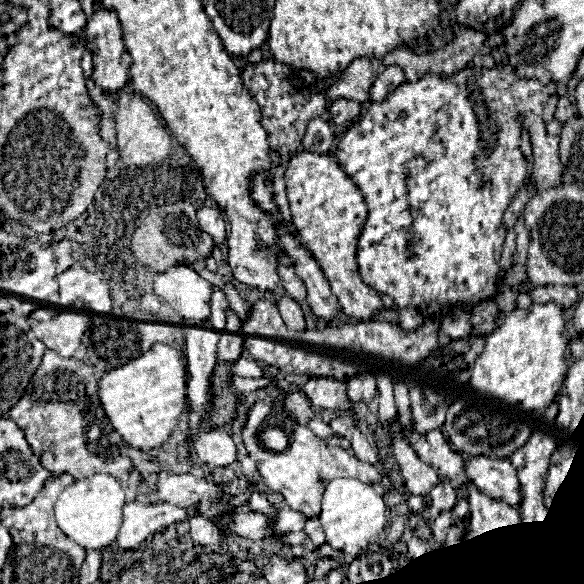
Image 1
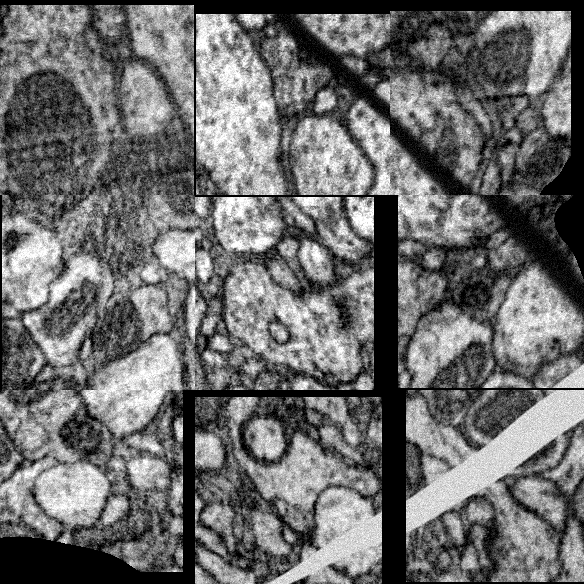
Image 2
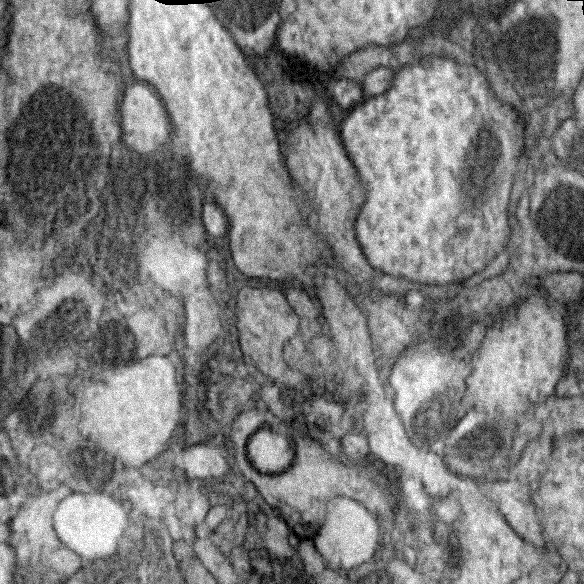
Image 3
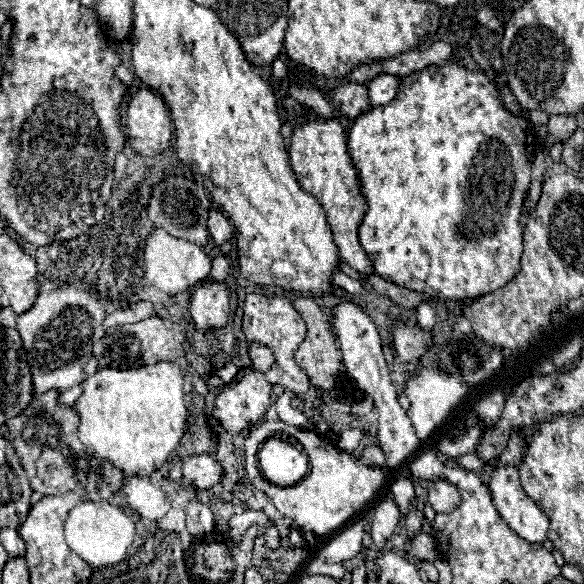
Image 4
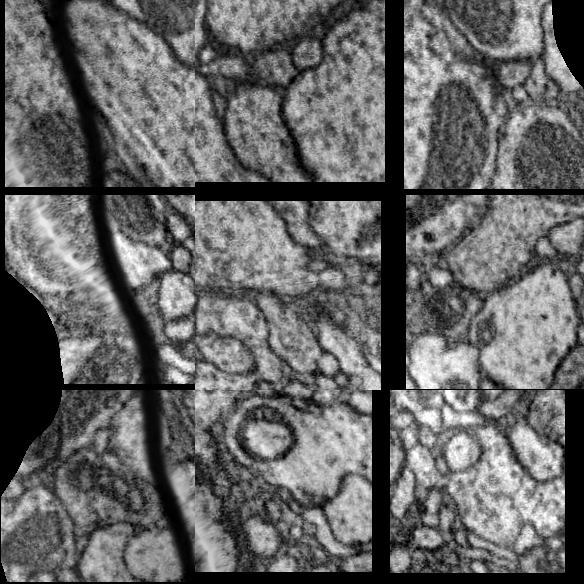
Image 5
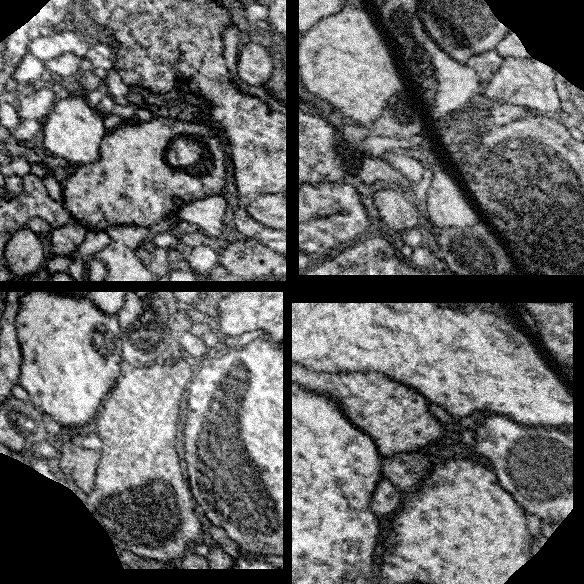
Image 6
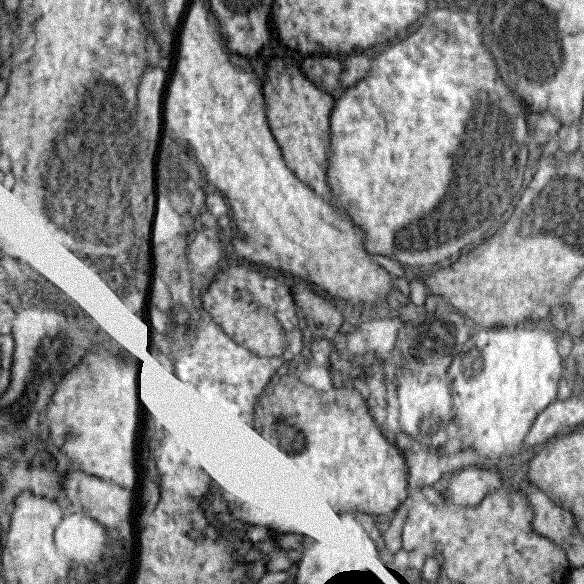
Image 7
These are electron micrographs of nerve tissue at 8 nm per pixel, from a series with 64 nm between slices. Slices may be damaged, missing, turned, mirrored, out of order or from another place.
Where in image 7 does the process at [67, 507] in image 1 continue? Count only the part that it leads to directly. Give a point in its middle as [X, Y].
[80, 538]

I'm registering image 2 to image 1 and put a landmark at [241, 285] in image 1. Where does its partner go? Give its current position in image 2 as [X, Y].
[226, 254]

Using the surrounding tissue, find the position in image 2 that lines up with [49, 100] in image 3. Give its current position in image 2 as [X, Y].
[45, 84]

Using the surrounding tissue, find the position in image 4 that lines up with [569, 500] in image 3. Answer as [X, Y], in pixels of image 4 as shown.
[562, 493]

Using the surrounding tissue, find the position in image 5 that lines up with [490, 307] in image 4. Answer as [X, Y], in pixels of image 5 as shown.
[471, 250]

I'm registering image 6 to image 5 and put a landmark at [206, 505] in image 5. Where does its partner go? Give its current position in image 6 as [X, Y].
[202, 62]

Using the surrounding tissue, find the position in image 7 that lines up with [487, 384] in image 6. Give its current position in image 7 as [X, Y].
[218, 76]

